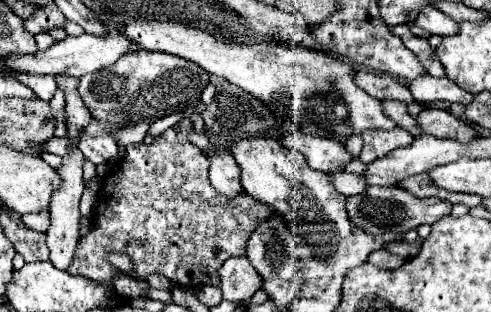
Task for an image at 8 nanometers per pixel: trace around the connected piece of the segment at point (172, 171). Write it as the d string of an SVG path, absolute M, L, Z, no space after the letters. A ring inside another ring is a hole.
M184 118L160 136L156 136L152 144L140 142L126 146L126 156L106 176L102 184L102 192L98 194L98 206L94 214L94 226L84 238L80 238L76 258L68 272L100 282L114 290L114 278L122 276L124 272L116 270L106 260L106 256L110 252L120 252L132 260L130 276L134 280L146 280L150 274L158 272L178 286L218 286L218 268L222 266L222 262L232 256L246 256L246 242L252 230L268 218L270 208L264 204L260 206L256 200L252 200L252 196L246 194L236 200L222 198L208 180L208 158L200 148L196 148L188 140L188 134L192 130L192 120Z

